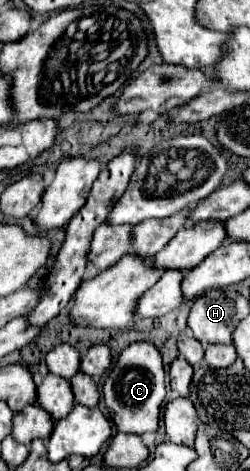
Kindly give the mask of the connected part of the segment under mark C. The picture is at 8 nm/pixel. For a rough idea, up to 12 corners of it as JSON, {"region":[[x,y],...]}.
{"region":[[126,345],[102,393],[118,431],[158,429],[160,351]]}

